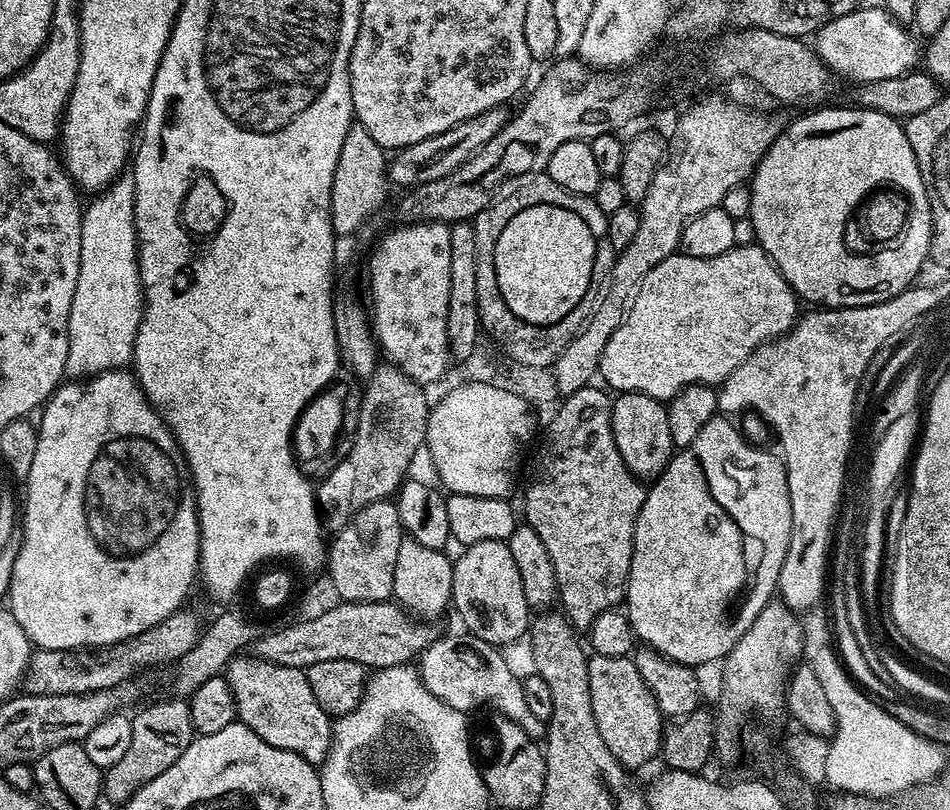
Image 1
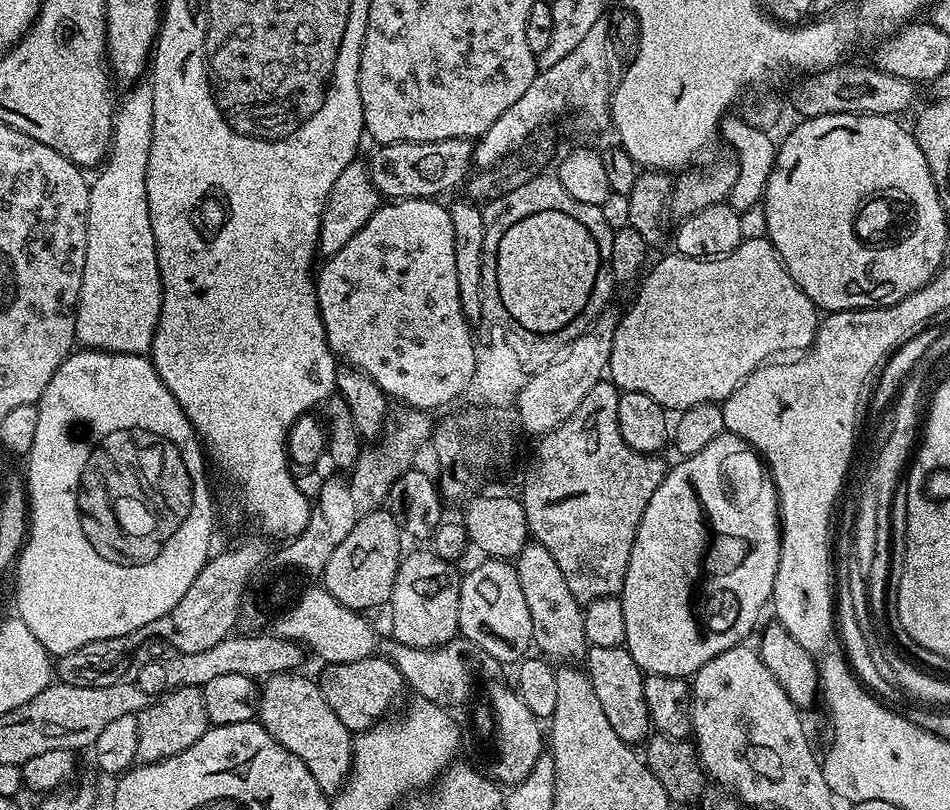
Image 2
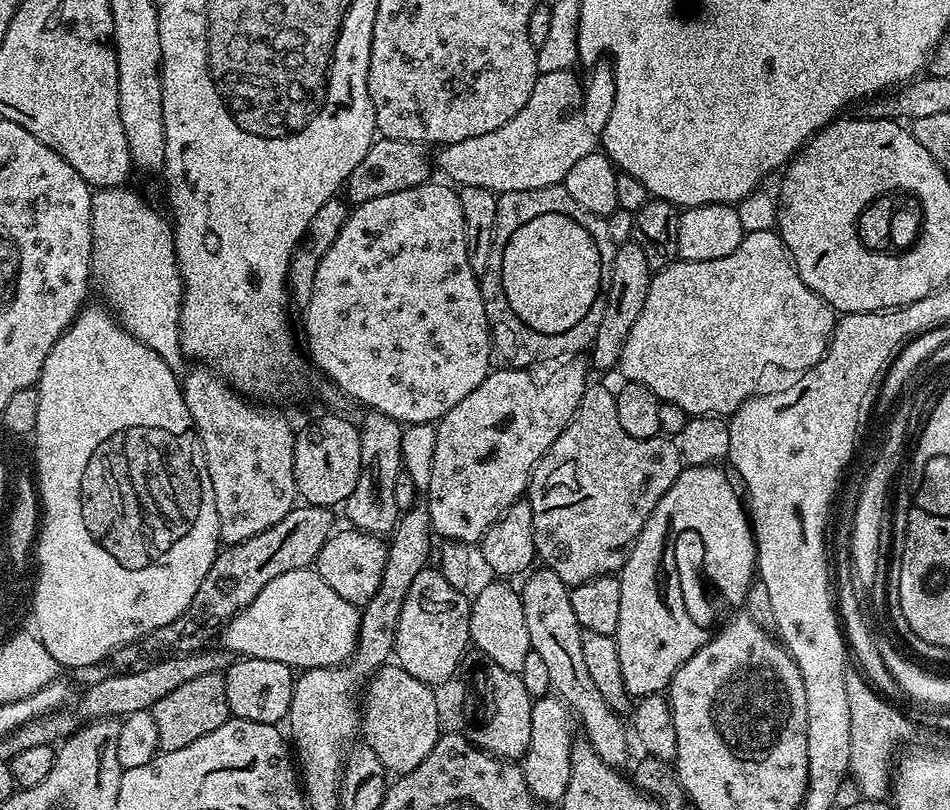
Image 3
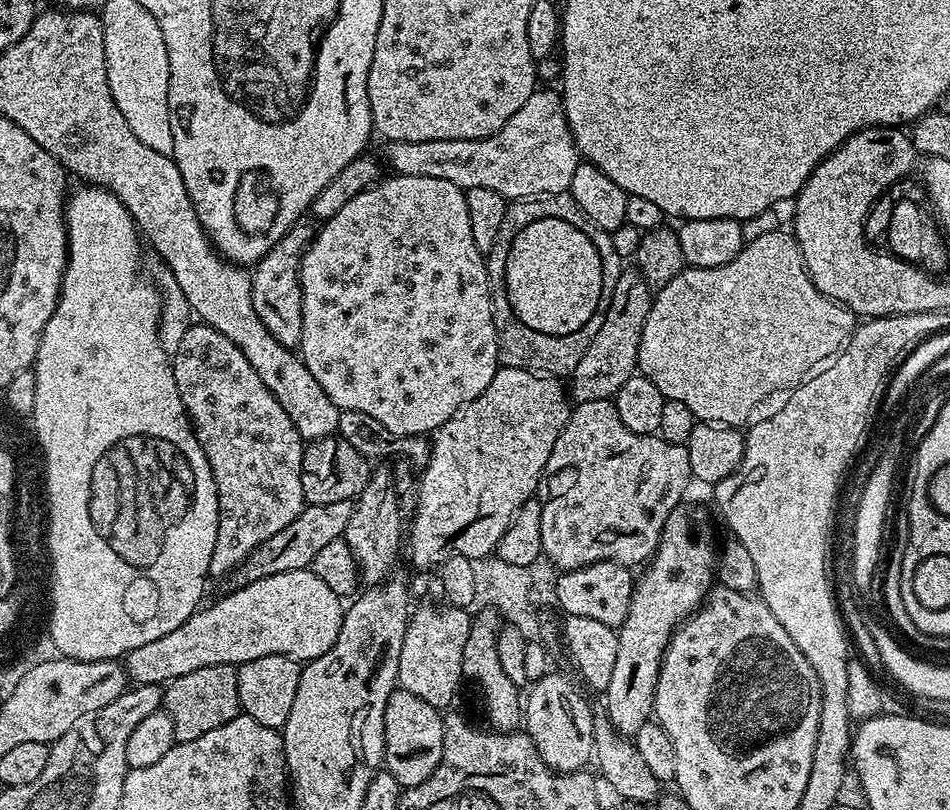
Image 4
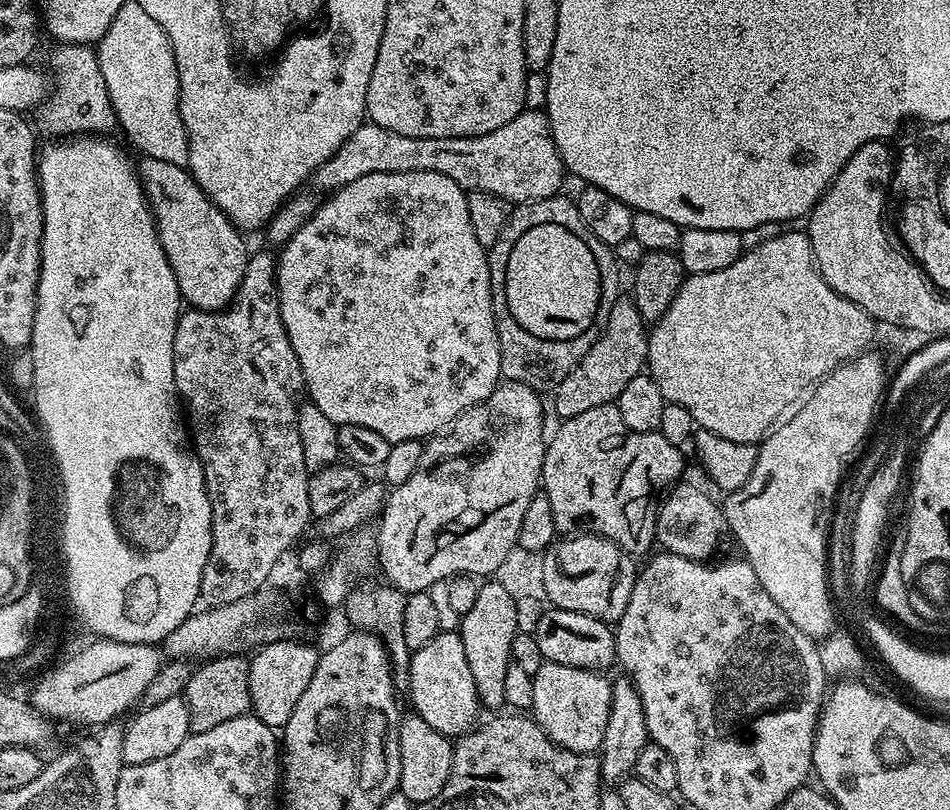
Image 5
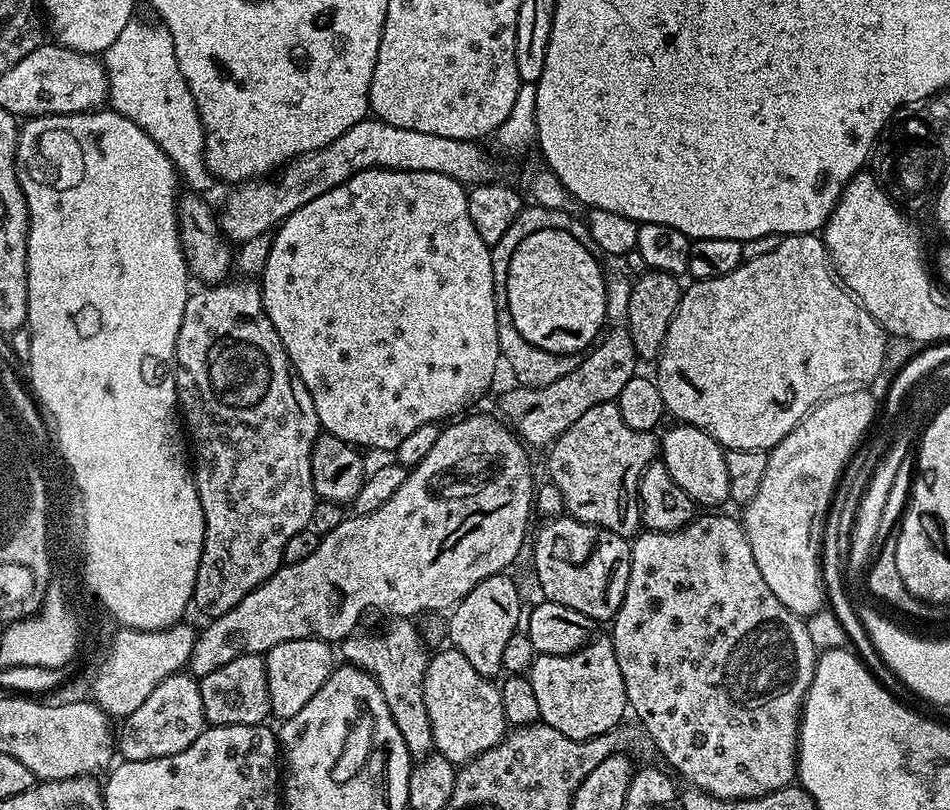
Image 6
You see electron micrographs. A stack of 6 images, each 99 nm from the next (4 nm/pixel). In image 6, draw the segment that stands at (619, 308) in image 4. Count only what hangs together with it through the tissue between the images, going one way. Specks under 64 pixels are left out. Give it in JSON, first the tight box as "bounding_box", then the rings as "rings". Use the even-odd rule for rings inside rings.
{"bounding_box":[501,326,638,449],"rings":[[[616,326],[611,331],[608,337],[605,335],[581,359],[577,368],[558,378],[558,382],[550,382],[550,386],[541,388],[512,386],[501,398],[503,419],[511,425],[529,449],[547,449],[566,430],[570,430],[570,426],[574,426],[574,422],[578,422],[578,418],[582,418],[586,410],[599,404],[613,403],[616,396],[622,394],[622,386],[626,386],[626,382],[630,382],[630,378],[637,375],[638,357],[627,327]]]}

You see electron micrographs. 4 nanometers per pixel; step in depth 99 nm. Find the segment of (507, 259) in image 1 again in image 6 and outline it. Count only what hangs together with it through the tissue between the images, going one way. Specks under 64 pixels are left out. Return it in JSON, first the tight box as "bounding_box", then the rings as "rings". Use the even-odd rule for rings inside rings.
{"bounding_box":[506,230,606,356],"rings":[[[538,230],[538,234],[530,234],[530,238],[514,250],[506,278],[506,298],[510,318],[526,342],[563,356],[583,353],[597,343],[600,327],[606,324],[606,273],[600,269],[595,255],[593,249],[582,246],[582,242],[566,234],[566,230]]]}

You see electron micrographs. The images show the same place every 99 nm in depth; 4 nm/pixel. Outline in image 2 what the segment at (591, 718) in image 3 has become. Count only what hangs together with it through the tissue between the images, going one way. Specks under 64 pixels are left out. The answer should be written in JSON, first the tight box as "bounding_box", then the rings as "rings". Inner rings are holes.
{"bounding_box":[514,538,590,666],"rings":[[[534,538],[529,539],[515,556],[514,563],[518,582],[522,585],[522,595],[530,609],[535,647],[540,647],[539,651],[553,661],[560,660],[556,662],[563,662],[568,666],[583,665],[587,661],[590,645],[584,629],[582,605],[574,598],[574,594],[570,594],[570,586],[566,586],[566,574],[562,574],[558,562],[554,562],[550,550],[546,550],[546,546],[542,546]]]}

